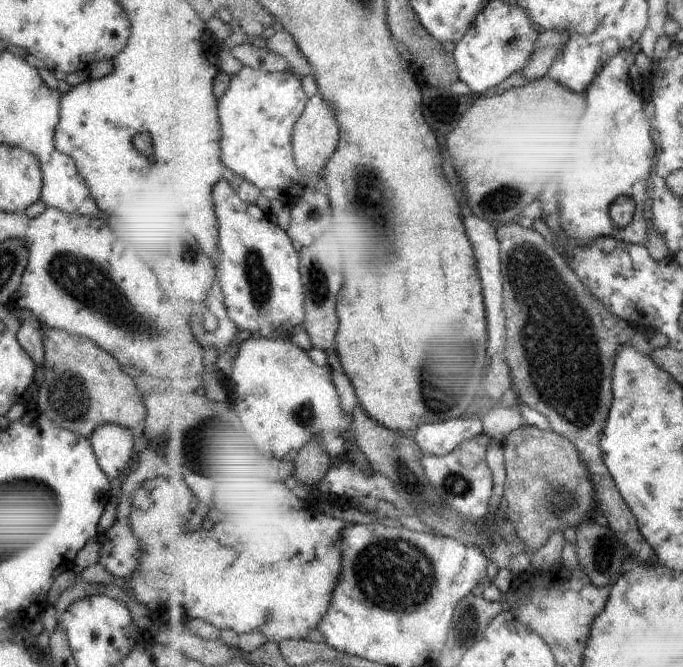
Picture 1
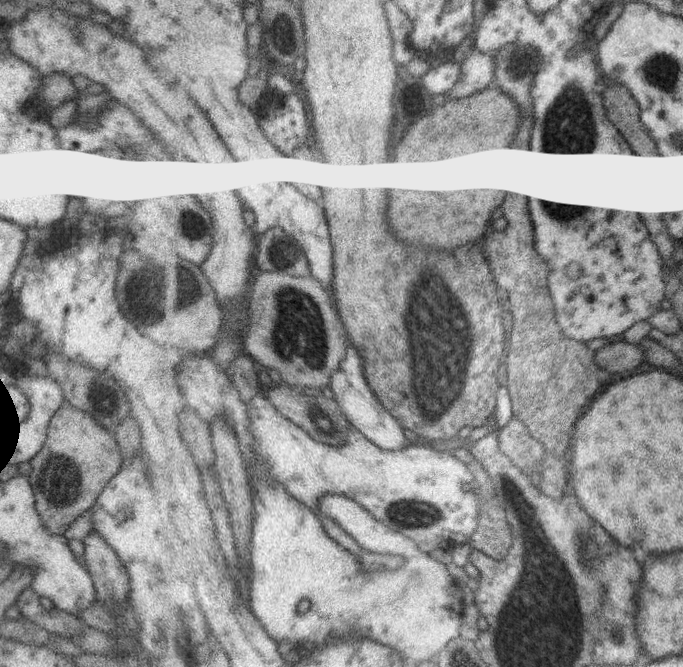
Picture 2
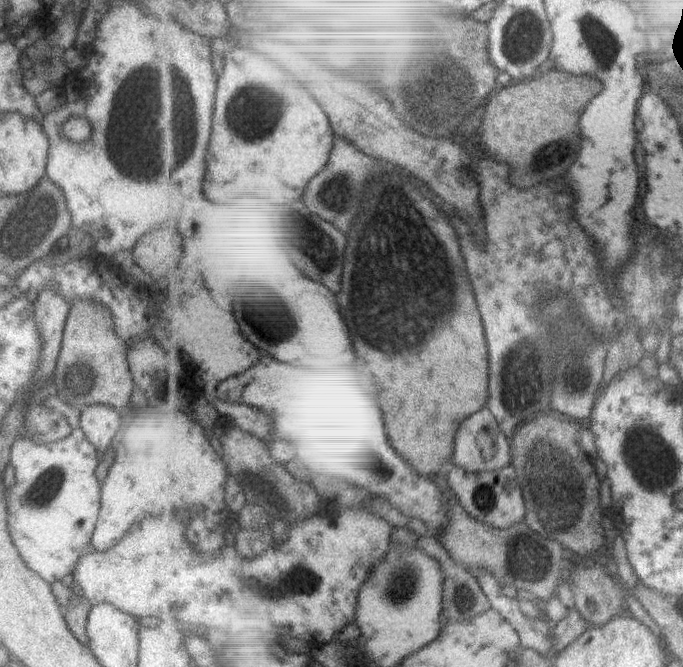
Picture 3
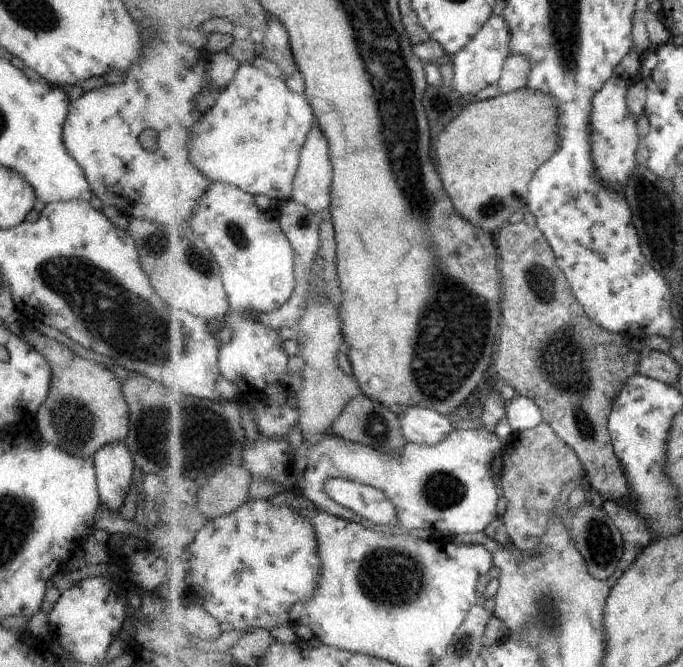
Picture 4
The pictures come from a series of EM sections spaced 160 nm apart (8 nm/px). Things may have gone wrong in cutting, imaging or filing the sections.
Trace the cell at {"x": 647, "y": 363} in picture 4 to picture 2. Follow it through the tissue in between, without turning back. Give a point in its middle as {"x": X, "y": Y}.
{"x": 625, "y": 358}

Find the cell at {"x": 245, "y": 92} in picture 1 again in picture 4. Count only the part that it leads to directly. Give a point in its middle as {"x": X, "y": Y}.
{"x": 253, "y": 138}

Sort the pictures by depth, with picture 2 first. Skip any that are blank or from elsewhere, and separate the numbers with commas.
2, 4, 1, 3

